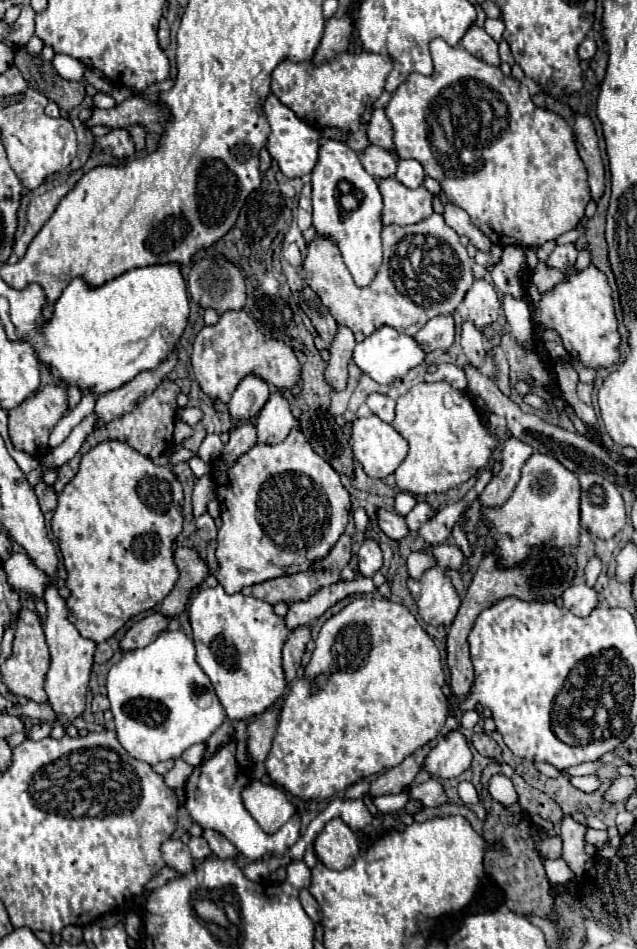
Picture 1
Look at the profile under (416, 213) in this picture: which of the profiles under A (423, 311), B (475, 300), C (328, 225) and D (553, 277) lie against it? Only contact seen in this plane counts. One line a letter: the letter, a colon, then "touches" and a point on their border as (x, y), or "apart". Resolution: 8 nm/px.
A: touches (409, 224)
B: apart
C: touches (382, 201)
D: apart

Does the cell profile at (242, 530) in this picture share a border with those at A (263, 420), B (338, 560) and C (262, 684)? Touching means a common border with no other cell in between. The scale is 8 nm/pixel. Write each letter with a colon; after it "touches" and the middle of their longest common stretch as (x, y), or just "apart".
A: touches (276, 443)
B: touches (307, 568)
C: touches (226, 591)

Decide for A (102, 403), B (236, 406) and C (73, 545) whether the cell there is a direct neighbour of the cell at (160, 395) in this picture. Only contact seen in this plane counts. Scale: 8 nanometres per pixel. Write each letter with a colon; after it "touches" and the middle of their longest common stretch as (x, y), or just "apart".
A: touches (134, 407)
B: apart
C: touches (96, 445)

